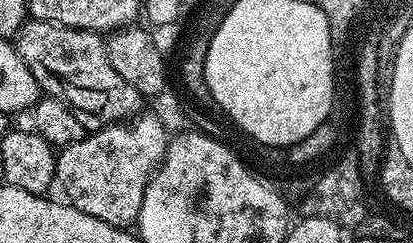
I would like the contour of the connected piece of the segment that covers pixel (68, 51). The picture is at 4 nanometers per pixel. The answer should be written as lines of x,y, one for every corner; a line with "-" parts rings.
28,20
19,29
17,49
25,60
29,72
33,72
40,91
64,102
73,112
73,116
77,116
84,131
100,130
106,126
122,123
136,117
144,109
144,95
139,94
137,88
129,84
129,80
123,79
117,73
117,68
113,68
113,64
109,64
107,43
94,30
75,30
71,26
58,26
56,22

